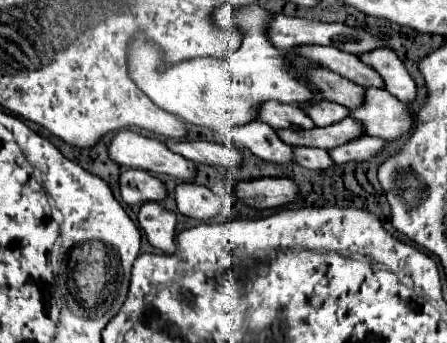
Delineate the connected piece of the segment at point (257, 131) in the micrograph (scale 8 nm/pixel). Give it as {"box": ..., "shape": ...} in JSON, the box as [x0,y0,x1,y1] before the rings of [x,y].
{"box":[220,122,292,164],"shape":[[[248,122],[248,124],[242,124],[242,126],[234,126],[234,128],[222,130],[220,134],[222,134],[230,144],[234,144],[234,146],[238,146],[238,148],[248,148],[252,154],[256,154],[256,156],[262,158],[262,160],[278,162],[278,164],[292,162],[292,146],[284,144],[284,142],[276,136],[276,130],[270,128],[268,124],[262,124],[262,122]]]}

